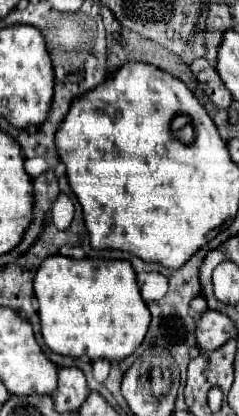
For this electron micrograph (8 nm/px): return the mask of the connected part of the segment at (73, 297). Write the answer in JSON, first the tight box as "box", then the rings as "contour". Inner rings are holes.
{"box":[33,255,151,361],"contour":[[[51,255],[35,273],[33,287],[39,301],[43,339],[47,347],[59,355],[87,355],[91,361],[123,361],[141,345],[151,323],[129,261]]]}

